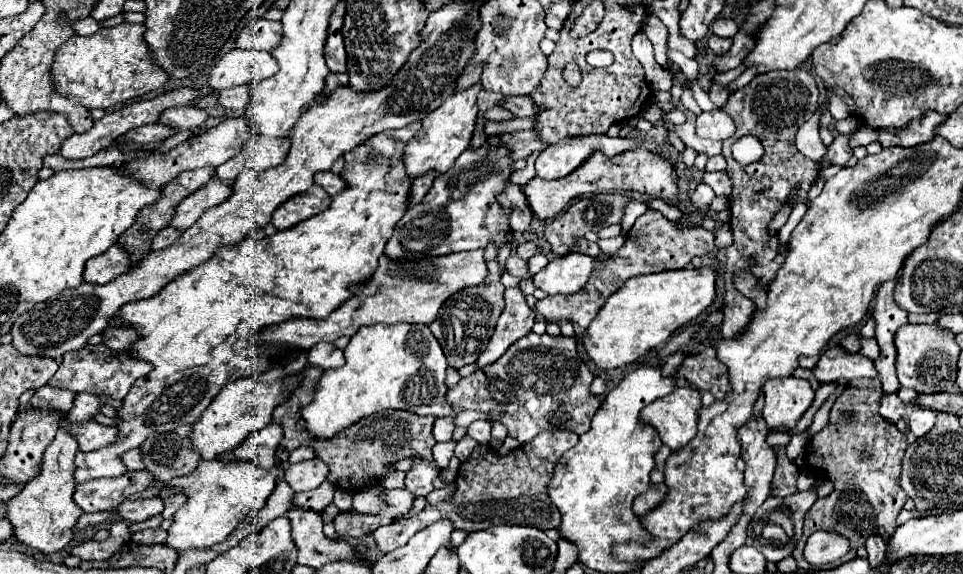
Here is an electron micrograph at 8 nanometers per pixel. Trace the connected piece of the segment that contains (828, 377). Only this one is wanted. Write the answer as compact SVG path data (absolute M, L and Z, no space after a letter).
M835 346L835 348L827 348L821 354L821 360L815 366L813 374L817 376L817 380L821 384L827 384L827 382L835 382L837 378L845 378L845 380L875 378L877 370L875 370L873 362L869 358L865 358L863 354L851 356L845 350L841 350L839 346Z

